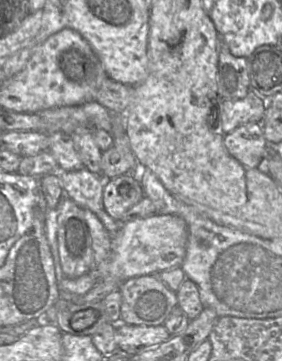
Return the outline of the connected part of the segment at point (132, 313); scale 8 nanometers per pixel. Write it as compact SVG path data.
M158 275L131 278L121 284L120 323L138 326L159 326L178 304L176 292L169 289Z

